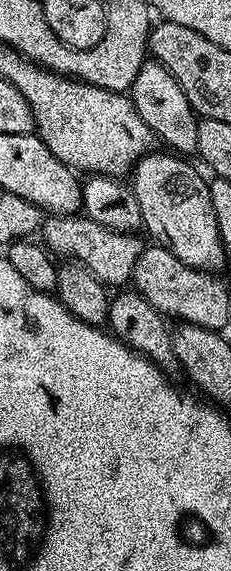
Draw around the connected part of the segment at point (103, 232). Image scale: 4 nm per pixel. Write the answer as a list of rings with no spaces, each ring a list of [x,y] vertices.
[[[84,214],[49,215],[43,221],[43,232],[42,243],[49,252],[57,257],[64,256],[60,258],[71,258],[77,264],[85,264],[90,274],[94,274],[94,278],[98,278],[105,286],[127,285],[134,274],[134,266],[146,247],[145,241],[139,240],[139,235],[107,229],[106,226],[89,220]]]

